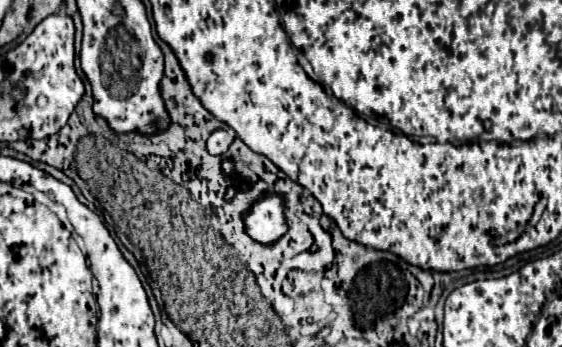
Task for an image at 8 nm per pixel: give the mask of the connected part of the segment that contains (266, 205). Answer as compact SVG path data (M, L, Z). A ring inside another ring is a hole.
M265 192L245 214L243 222L247 226L247 234L259 244L275 244L281 236L287 234L287 218L285 218L285 198L283 194Z

